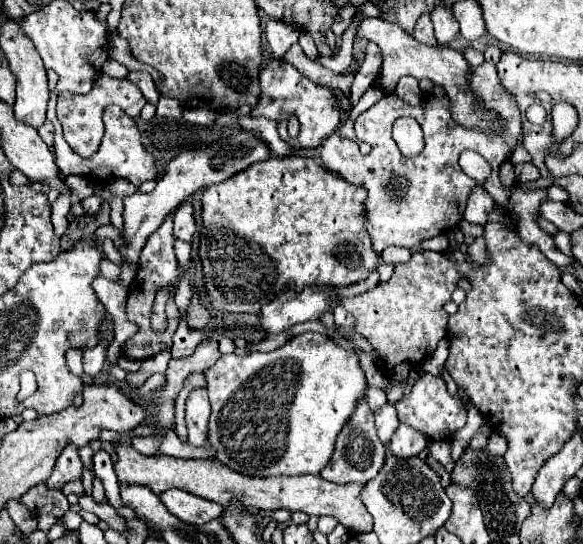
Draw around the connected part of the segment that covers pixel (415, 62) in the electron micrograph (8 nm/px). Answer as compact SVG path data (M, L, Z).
M363 16L363 20L359 22L357 36L373 40L375 44L379 44L379 48L383 52L383 74L381 74L381 80L383 80L383 90L385 92L393 92L401 76L429 76L431 80L439 82L445 88L445 92L449 94L449 98L453 100L453 106L451 106L453 112L451 114L453 114L453 120L457 124L473 126L473 128L479 128L479 130L497 128L495 116L491 112L483 112L475 104L475 94L471 92L471 88L467 84L469 64L465 62L461 52L449 50L449 48L439 48L439 46L419 44L411 34L407 34L405 30L401 30L393 22L389 24L383 18L367 18L367 16Z

